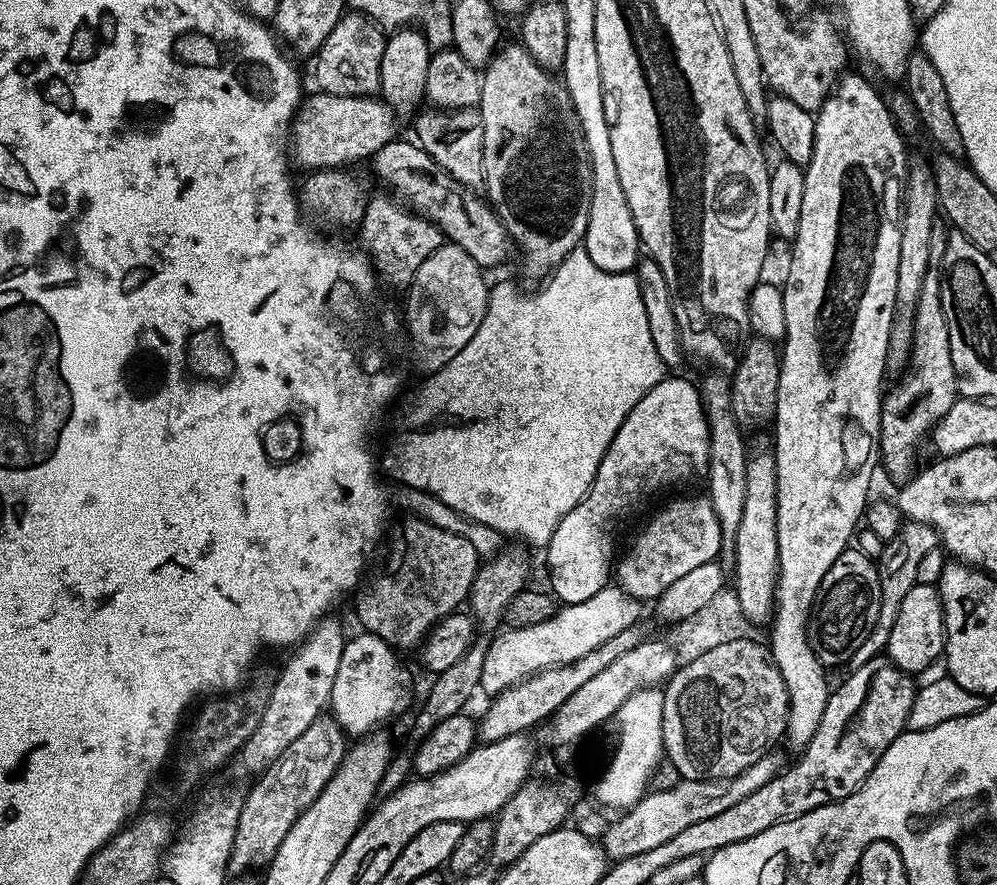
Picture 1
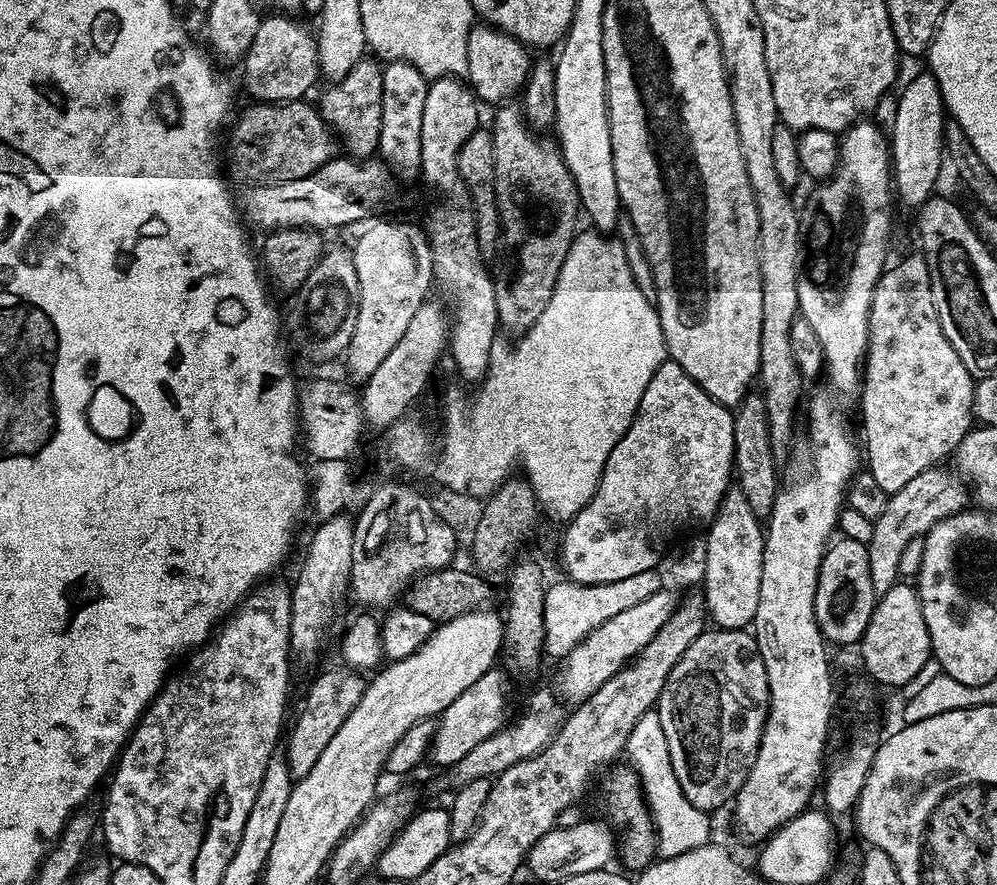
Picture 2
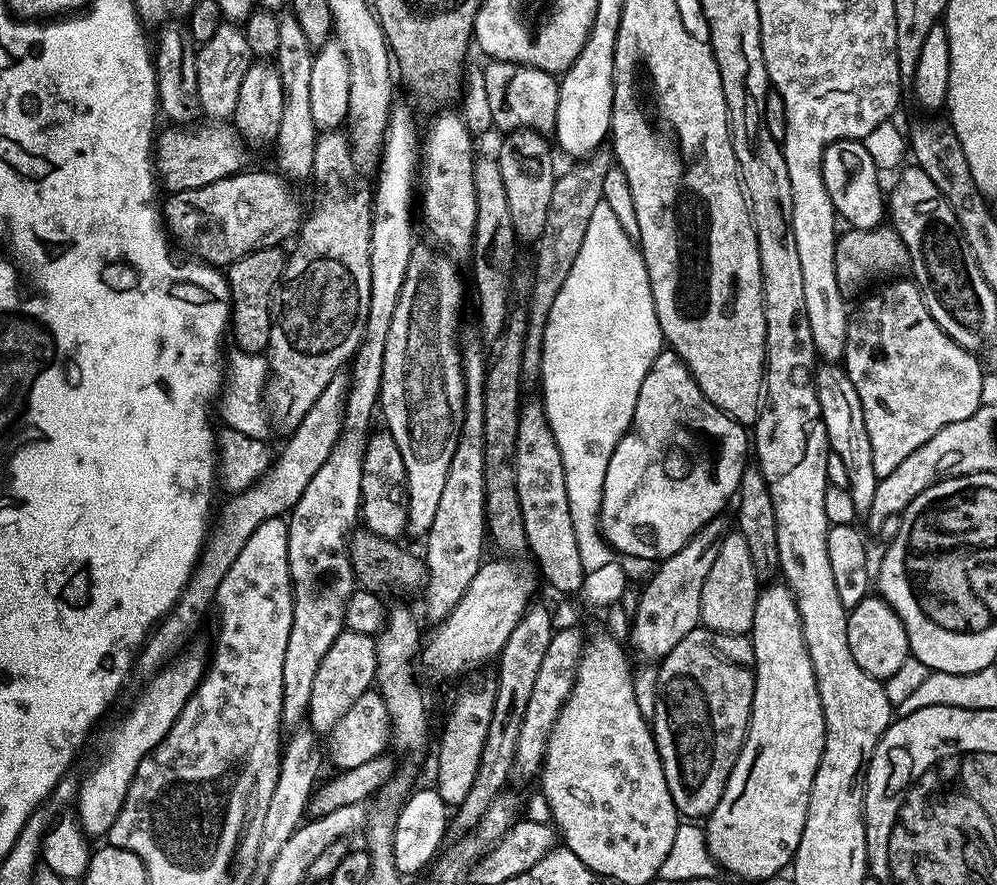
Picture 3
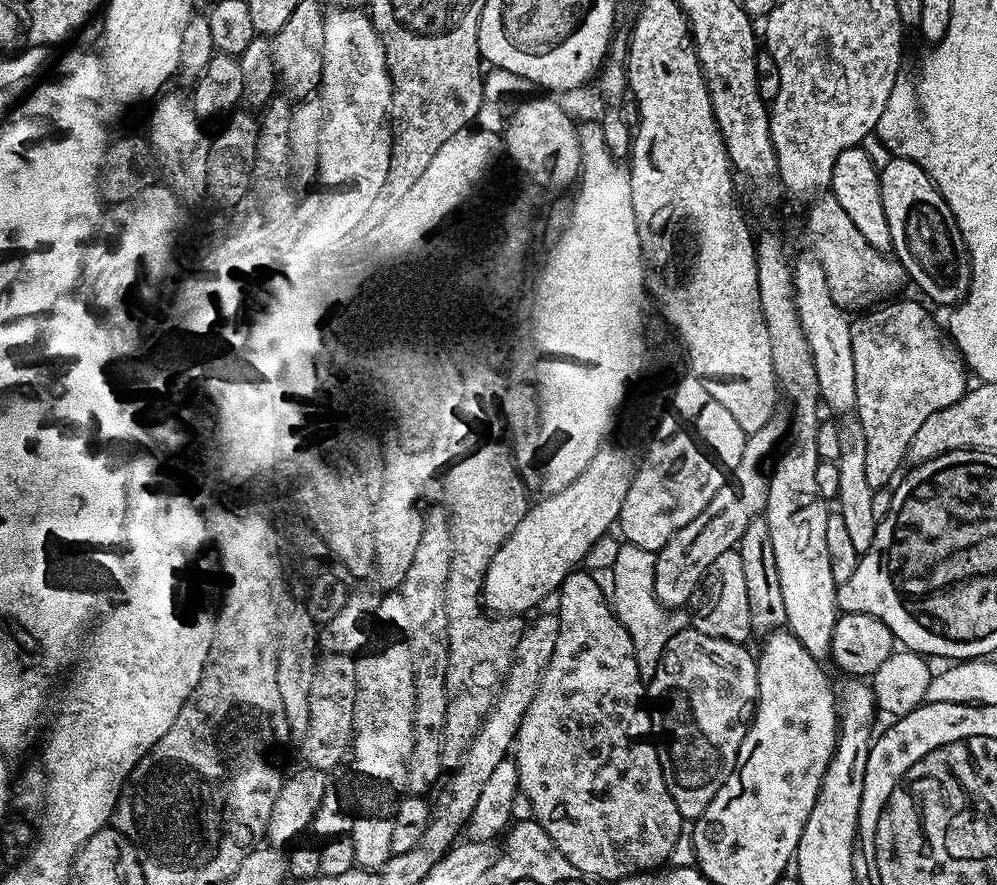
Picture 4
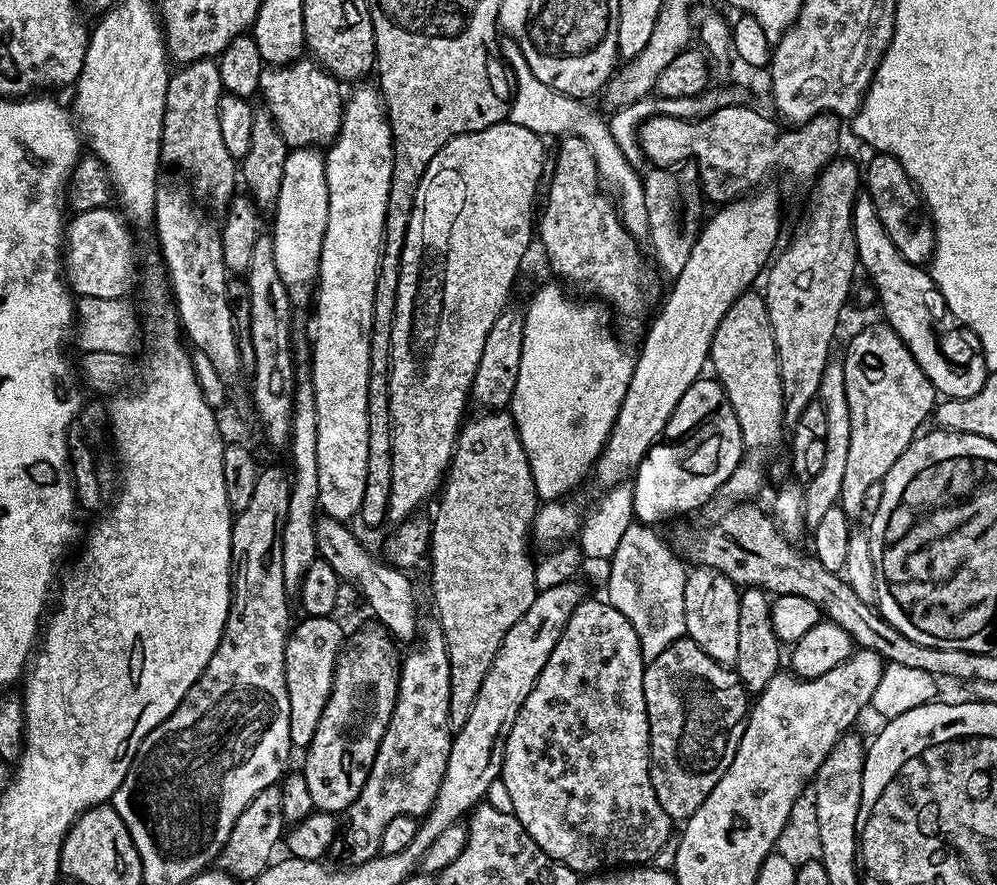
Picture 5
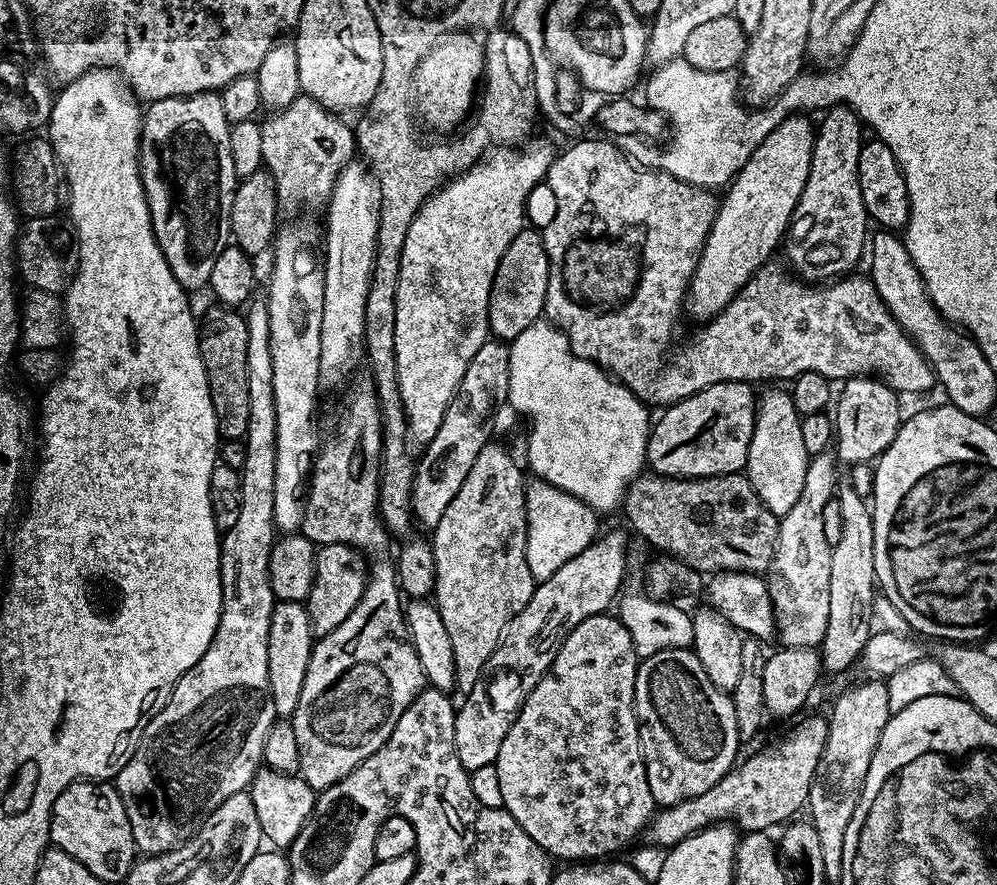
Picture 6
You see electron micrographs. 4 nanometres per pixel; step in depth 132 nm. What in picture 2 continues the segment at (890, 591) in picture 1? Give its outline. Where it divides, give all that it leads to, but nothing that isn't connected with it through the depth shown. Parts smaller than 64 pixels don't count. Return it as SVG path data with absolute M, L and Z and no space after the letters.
M940 466L925 469L916 478L910 478L910 482L902 486L902 490L889 495L880 517L873 523L872 537L868 543L870 574L877 594L890 590L890 586L898 583L898 562L908 543L921 539L925 532L930 531L939 520L952 515L953 511L952 480Z

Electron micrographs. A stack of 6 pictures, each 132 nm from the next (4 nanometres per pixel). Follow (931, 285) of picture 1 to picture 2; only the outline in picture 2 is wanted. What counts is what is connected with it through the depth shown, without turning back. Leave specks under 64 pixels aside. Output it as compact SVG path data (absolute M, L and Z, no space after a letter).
M913 254L905 258L901 264L885 267L884 275L881 276L879 282L876 283L876 289L872 292L872 301L870 302L870 314L868 315L868 351L864 353L864 363L862 365L862 379L858 389L858 401L860 400L860 416L864 419L864 444L862 440L862 448L868 451L868 464L866 464L866 471L870 474L874 474L874 479L877 480L878 486L882 486L882 490L886 490L888 493L897 492L902 490L902 486L906 486L906 482L910 482L910 478L916 478L918 474L925 471L927 468L933 467L943 456L951 457L957 446L962 442L962 438L966 435L974 424L974 417L972 415L972 390L974 387L974 376L966 370L966 366L962 362L962 358L958 358L958 354L954 350L954 346L950 346L950 342L946 338L946 334L942 334L942 326L938 322L938 314L934 310L934 298L932 297L932 287L930 286L930 270L926 266L924 257L919 254Z

